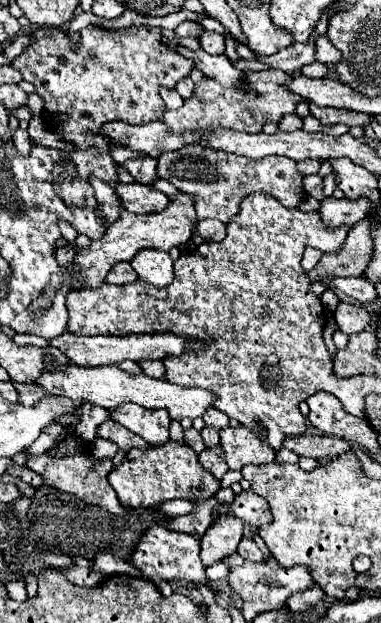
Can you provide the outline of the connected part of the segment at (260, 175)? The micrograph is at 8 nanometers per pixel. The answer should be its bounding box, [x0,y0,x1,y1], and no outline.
[157,144,303,224]

